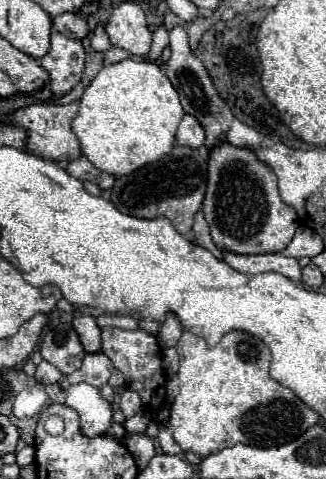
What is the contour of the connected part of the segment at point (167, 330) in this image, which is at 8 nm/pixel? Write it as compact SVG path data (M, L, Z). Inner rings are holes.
M169 313L167 319L165 319L165 323L163 323L161 329L159 329L159 335L157 335L159 345L161 345L163 349L165 349L165 347L173 347L173 345L179 341L181 333L183 333L183 327L181 327L179 319L177 319L173 313Z

